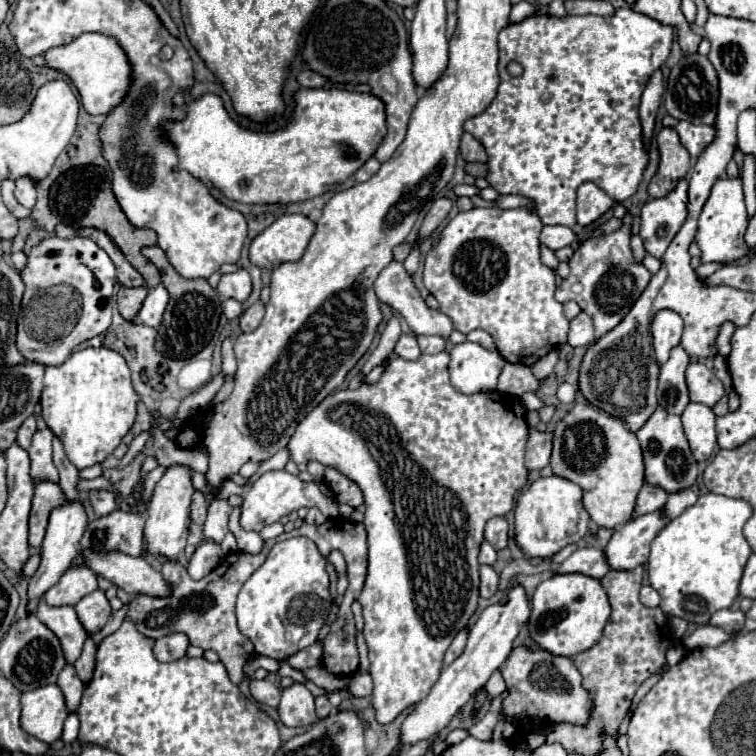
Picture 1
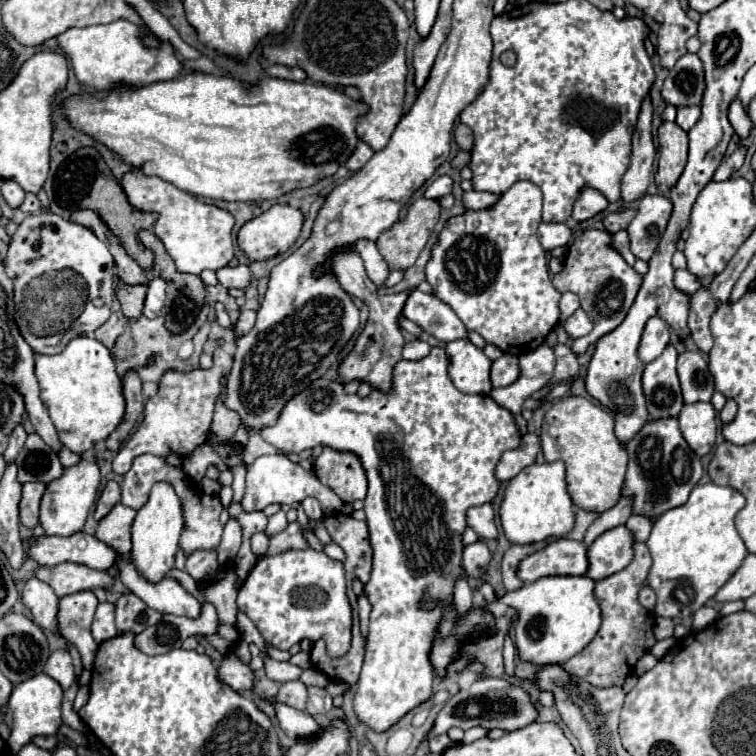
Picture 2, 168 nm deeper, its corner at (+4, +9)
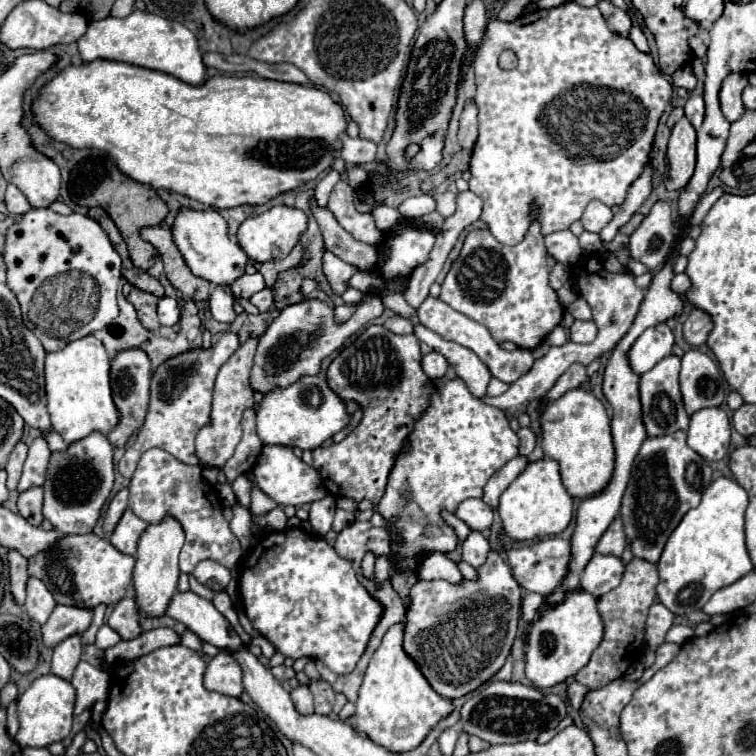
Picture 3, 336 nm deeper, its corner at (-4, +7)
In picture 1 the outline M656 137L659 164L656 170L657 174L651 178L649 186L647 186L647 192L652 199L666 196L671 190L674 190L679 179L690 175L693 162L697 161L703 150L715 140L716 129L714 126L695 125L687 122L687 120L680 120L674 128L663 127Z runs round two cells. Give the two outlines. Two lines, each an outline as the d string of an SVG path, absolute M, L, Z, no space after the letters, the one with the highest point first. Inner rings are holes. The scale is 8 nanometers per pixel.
M680 120L674 126L677 135L679 135L681 144L685 146L690 154L692 161L697 161L703 150L712 144L716 138L716 129L714 126L704 124L695 125L687 120Z
M663 127L656 136L659 150L657 174L651 178L647 192L651 198L661 198L674 190L677 181L690 175L693 161L690 154L681 144L676 130Z

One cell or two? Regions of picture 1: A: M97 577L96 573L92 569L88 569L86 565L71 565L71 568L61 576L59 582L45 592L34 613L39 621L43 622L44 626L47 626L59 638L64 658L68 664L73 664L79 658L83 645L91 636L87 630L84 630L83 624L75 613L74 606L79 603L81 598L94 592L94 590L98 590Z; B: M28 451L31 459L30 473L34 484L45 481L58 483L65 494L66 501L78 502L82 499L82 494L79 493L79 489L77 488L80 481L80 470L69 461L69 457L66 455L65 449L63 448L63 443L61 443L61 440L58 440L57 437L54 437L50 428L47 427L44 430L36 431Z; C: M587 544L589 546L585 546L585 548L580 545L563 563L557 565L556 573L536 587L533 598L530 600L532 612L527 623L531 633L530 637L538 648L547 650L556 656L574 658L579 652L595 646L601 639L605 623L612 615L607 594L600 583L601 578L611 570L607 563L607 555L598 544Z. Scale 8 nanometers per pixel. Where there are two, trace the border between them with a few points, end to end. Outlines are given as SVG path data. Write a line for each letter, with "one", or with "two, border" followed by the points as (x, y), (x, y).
A: two, border (41, 599), (52, 606), (71, 605), (73, 607)
B: two, border (54, 437), (51, 443), (51, 459), (57, 471), (58, 482)
C: two, border (556, 573), (579, 572), (600, 580)

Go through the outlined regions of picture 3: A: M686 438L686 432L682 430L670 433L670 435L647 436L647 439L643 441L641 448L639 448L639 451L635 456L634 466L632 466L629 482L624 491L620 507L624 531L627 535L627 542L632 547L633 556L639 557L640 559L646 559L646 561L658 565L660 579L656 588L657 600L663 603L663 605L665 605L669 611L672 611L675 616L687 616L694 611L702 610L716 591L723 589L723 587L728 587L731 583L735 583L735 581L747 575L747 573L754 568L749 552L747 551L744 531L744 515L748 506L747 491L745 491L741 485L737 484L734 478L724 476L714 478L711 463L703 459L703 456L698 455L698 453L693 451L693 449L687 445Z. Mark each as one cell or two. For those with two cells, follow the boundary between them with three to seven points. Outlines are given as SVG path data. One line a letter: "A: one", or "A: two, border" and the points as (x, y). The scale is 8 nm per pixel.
A: two, border (714, 478), (701, 494), (698, 505), (691, 508), (667, 536), (656, 563)

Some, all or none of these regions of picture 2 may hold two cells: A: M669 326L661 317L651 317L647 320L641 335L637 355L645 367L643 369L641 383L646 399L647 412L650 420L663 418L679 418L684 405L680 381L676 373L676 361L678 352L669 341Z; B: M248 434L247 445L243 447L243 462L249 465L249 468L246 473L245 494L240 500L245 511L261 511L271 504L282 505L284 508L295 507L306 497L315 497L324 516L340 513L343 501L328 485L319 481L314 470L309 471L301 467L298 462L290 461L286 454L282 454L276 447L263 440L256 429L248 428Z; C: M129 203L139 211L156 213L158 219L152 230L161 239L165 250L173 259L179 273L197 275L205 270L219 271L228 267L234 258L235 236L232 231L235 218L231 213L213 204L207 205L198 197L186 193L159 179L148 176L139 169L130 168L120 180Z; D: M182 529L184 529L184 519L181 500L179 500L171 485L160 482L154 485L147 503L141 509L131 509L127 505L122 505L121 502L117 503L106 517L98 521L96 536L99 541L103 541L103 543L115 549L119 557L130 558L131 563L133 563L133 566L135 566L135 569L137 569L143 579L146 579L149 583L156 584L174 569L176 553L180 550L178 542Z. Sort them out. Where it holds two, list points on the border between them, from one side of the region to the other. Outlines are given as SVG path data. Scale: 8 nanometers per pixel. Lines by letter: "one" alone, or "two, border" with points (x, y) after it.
A: two, border (670, 344), (653, 360), (645, 364)
B: two, border (280, 453), (261, 454), (249, 465)
C: one
D: two, border (137, 510), (130, 528), (131, 548), (128, 556)

